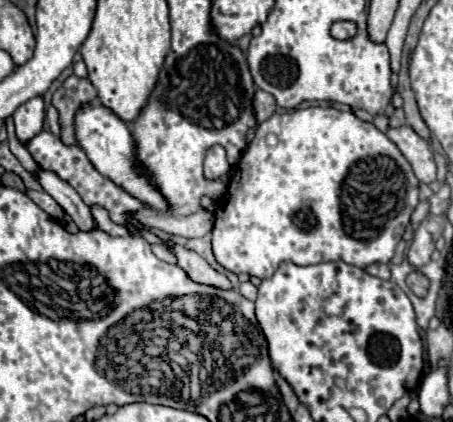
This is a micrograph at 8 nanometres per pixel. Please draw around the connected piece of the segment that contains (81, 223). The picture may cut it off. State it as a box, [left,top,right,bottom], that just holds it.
[38,168,96,232]

